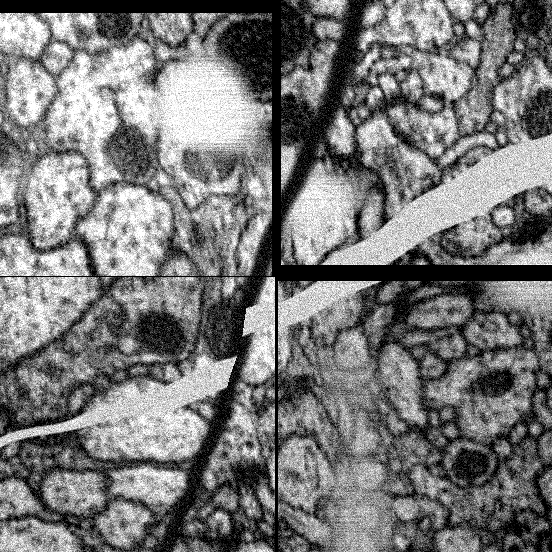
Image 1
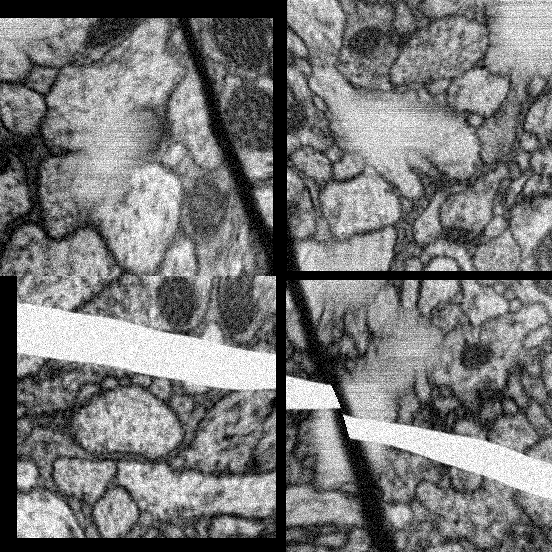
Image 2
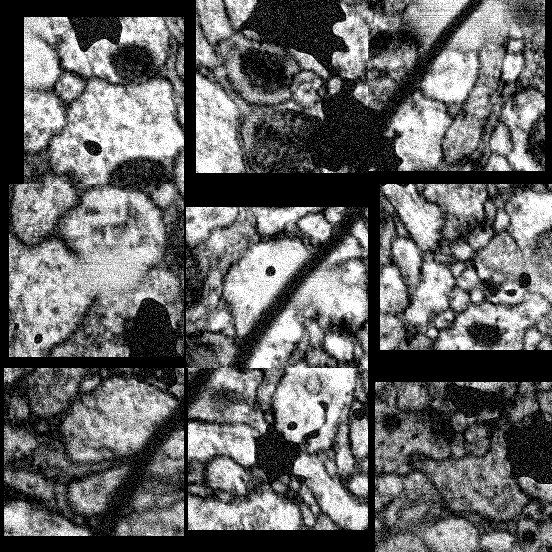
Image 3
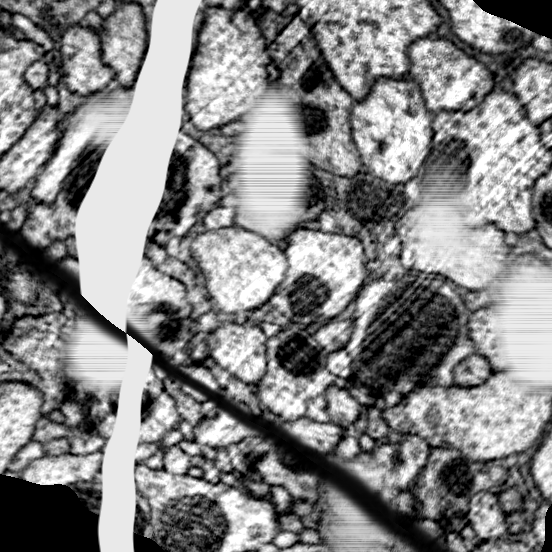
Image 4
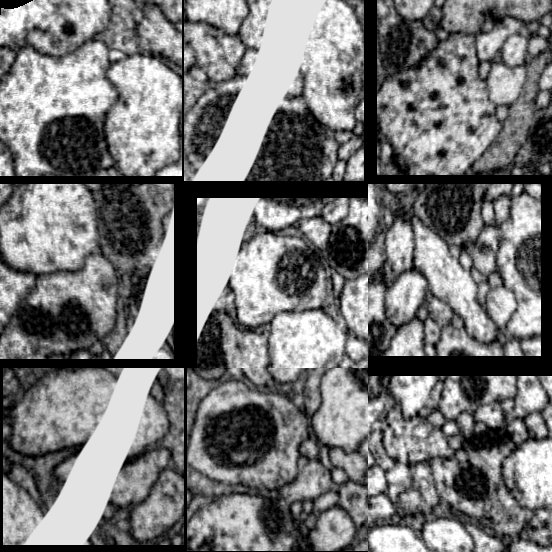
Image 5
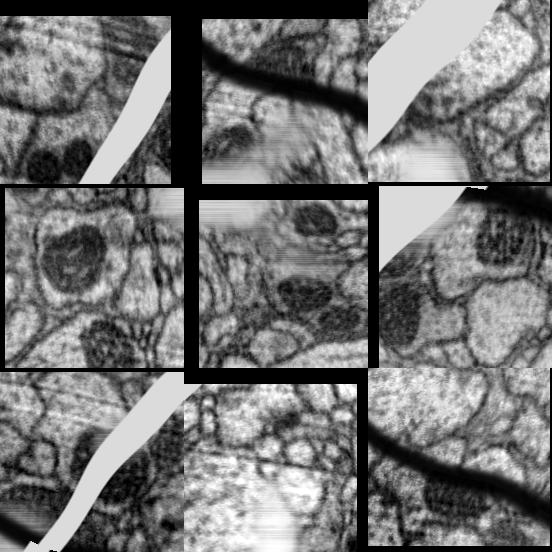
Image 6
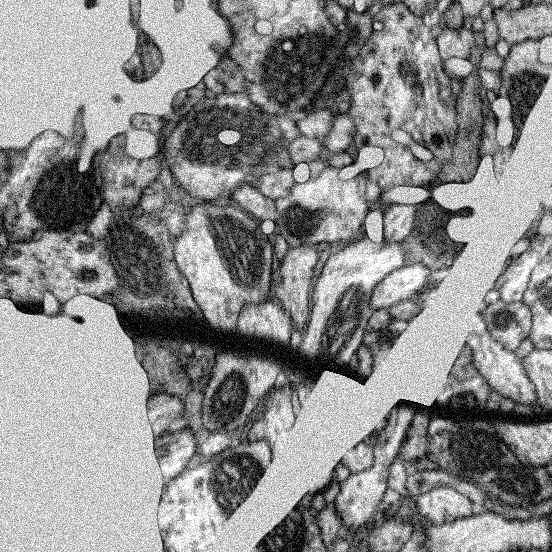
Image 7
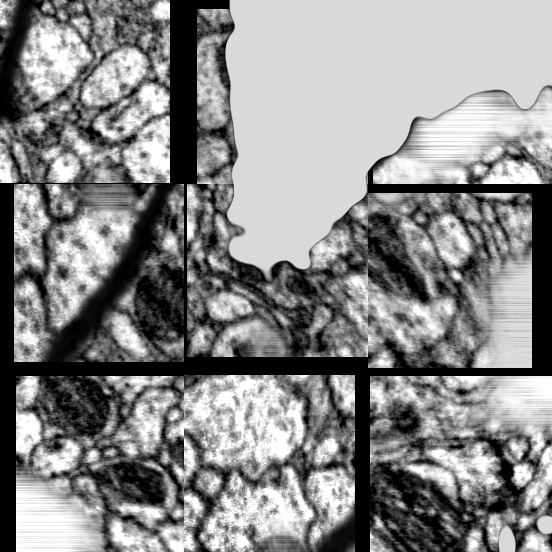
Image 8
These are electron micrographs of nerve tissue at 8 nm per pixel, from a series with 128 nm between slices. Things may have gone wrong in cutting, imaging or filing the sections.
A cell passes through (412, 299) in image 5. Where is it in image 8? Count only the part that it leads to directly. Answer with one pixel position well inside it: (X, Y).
(55, 457)

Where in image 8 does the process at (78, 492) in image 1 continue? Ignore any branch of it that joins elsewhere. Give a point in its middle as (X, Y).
(118, 75)

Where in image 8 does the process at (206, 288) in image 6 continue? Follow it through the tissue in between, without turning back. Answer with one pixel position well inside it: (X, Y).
(521, 474)

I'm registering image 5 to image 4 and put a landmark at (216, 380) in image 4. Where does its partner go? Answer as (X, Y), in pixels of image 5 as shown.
(382, 293)

